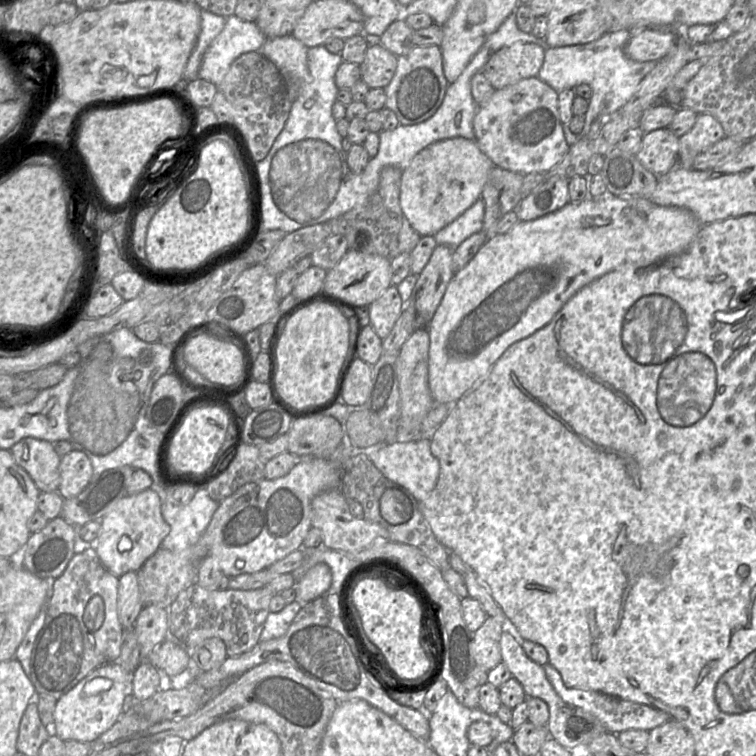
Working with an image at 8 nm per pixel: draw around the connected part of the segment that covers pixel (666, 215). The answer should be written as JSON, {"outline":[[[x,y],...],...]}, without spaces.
{"outline":[[[647,197],[586,198],[531,221],[518,221],[504,234],[488,238],[448,284],[428,324],[428,383],[434,403],[454,404],[480,384],[515,342],[546,326],[583,287],[620,267],[639,267],[679,255],[691,245],[702,224],[688,209],[660,206]]]}

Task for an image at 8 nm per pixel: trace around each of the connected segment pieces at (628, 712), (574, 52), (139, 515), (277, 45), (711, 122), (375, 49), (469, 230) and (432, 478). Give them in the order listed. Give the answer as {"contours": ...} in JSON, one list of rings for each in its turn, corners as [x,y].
{"contours":[[[[546,663],[543,665],[543,668],[547,679],[562,700],[595,716],[607,732],[619,734],[620,732],[629,729],[650,731],[670,720],[670,716],[666,712],[648,705],[623,700],[621,698],[593,690],[569,688],[565,686],[560,673],[551,664]]],[[[622,29],[607,32],[598,40],[587,44],[562,47],[548,47],[545,50],[544,62],[539,70],[538,77],[557,92],[565,89],[574,89],[578,85],[587,84],[592,89],[589,99],[589,108],[585,113],[585,123],[578,136],[585,137],[590,131],[592,123],[598,118],[608,118],[616,114],[634,95],[645,76],[655,67],[657,61],[638,62],[630,59],[624,52],[624,46],[631,37],[631,30]]],[[[151,488],[124,496],[101,518],[100,524],[97,538],[89,545],[95,549],[104,567],[117,577],[130,571],[137,572],[145,561],[161,547],[163,539],[170,532],[170,526],[161,513],[161,499]]],[[[292,35],[267,38],[259,52],[280,71],[292,103],[308,81],[308,48]]],[[[698,114],[693,128],[679,138],[677,166],[693,169],[696,156],[725,136],[721,123],[715,117]]],[[[380,45],[369,46],[360,64],[361,80],[372,88],[385,88],[392,80],[398,57]]],[[[479,198],[453,222],[434,235],[437,245],[447,245],[455,249],[468,237],[482,231],[484,216],[485,202]]],[[[430,438],[409,442],[394,441],[389,444],[376,445],[376,447],[369,450],[360,451],[366,452],[375,467],[387,479],[404,487],[418,502],[425,500],[436,486],[440,464],[431,452]]]]}

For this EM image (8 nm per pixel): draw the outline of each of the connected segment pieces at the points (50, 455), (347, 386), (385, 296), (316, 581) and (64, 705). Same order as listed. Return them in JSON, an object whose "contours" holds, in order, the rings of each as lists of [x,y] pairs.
{"contours":[[[[26,437],[14,444],[10,452],[40,492],[58,491],[61,457],[55,451],[53,443]]],[[[357,358],[347,371],[343,387],[342,401],[347,406],[363,405],[370,393],[372,366]]],[[[390,285],[369,305],[370,325],[382,340],[388,336],[404,309],[396,286]]],[[[318,563],[311,567],[305,575],[294,585],[296,600],[301,607],[312,600],[327,593],[331,586],[332,574],[325,563]]],[[[118,661],[106,663],[93,670],[57,700],[50,735],[54,734],[62,741],[76,740],[84,743],[96,741],[122,715],[125,689],[131,687],[133,673],[126,671]]]]}

